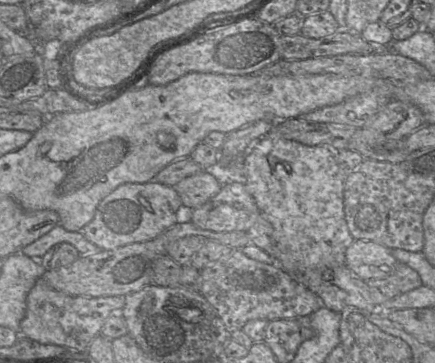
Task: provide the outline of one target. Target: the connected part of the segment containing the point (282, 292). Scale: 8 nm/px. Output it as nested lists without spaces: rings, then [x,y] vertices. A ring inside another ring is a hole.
[[[240,249],[200,270],[199,292],[216,310],[226,329],[242,329],[250,320],[268,322],[281,319],[307,318],[322,303],[319,297],[296,282],[277,263],[265,264],[247,257]]]

